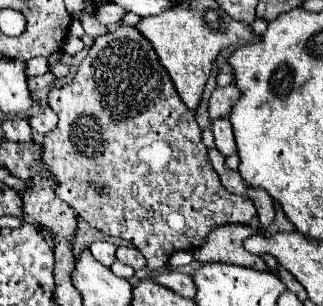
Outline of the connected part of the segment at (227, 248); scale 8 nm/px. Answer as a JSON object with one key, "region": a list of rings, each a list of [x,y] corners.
{"region":[[[235,224],[219,226],[207,236],[207,244],[195,250],[193,256],[201,262],[223,262],[223,264],[237,264],[245,268],[267,270],[265,262],[261,262],[259,256],[243,248],[243,240],[251,234],[253,230],[249,226],[235,226]]]}

